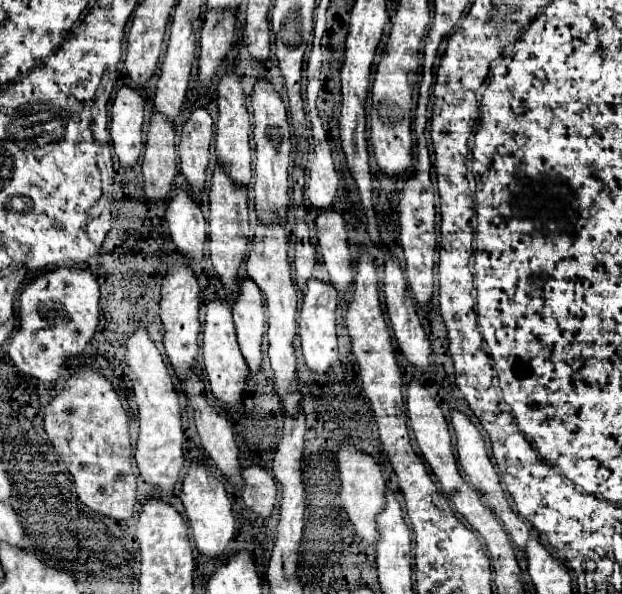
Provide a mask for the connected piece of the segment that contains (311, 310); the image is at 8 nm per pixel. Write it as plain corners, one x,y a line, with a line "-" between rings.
311,278
307,282
303,308
299,314
299,338
301,338
301,348
307,366
317,374
325,374
339,358
337,320
335,320
337,302
339,302
339,292
333,290
333,286
329,286
327,282
321,282
319,278

